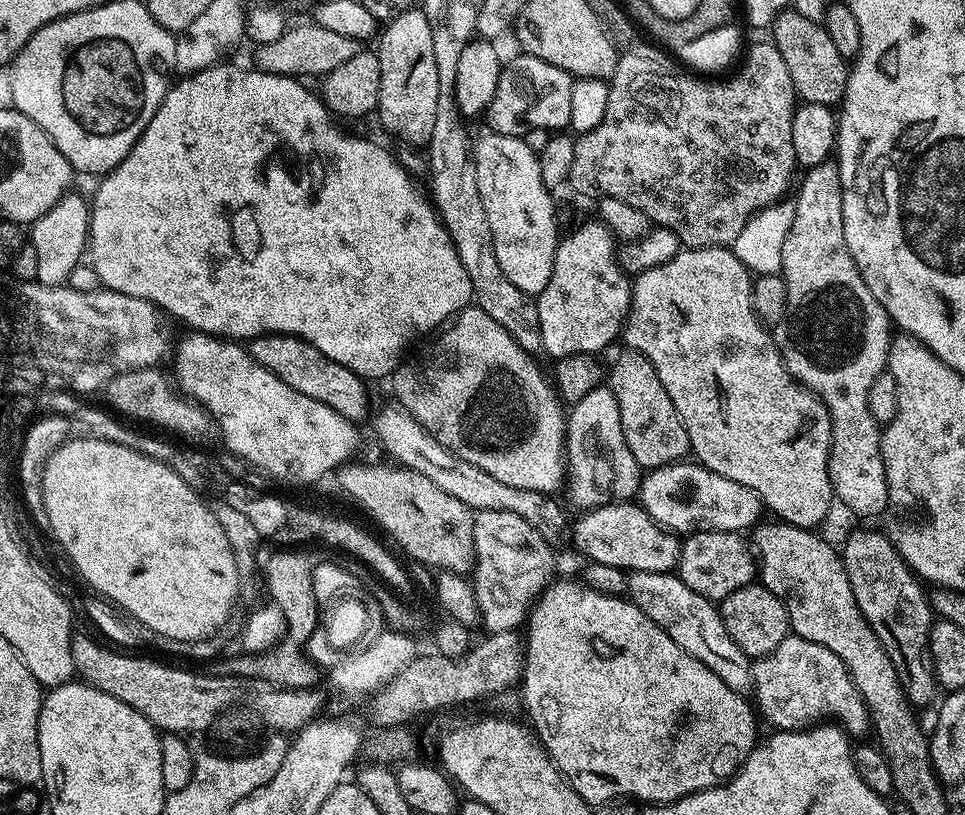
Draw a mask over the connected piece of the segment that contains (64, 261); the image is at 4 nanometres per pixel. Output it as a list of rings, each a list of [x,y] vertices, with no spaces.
[[[75,190],[69,191],[42,218],[33,221],[30,228],[30,242],[38,253],[38,274],[36,280],[44,285],[61,287],[65,285],[70,271],[83,261],[88,246],[88,228],[91,220],[90,204]]]

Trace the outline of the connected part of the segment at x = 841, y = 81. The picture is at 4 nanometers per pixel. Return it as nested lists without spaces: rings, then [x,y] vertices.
[[[799,14],[788,15],[776,17],[770,29],[770,40],[776,45],[778,54],[782,54],[786,70],[790,70],[797,97],[805,104],[821,104],[827,108],[843,105],[850,71],[849,61],[838,54],[834,41],[830,39],[830,34],[821,21]]]

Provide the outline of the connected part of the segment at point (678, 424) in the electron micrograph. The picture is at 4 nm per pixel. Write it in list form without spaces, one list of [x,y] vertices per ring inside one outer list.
[[[624,350],[624,353],[610,364],[610,387],[614,396],[618,398],[618,414],[622,418],[622,434],[626,434],[626,446],[630,446],[630,454],[634,454],[641,469],[664,467],[667,464],[683,461],[689,455],[686,426],[678,410],[674,410],[674,402],[670,394],[666,394],[666,386],[662,386],[662,381],[658,378],[658,370],[654,370],[650,358],[646,358],[640,352]]]

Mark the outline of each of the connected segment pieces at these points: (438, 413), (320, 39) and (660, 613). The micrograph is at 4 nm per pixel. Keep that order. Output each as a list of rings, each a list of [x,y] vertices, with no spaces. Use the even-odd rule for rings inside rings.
[[[469,306],[456,313],[455,316],[451,317],[450,323],[441,327],[431,337],[431,340],[432,345],[429,348],[422,349],[420,356],[414,357],[412,361],[409,359],[407,362],[401,363],[400,367],[392,373],[390,383],[392,383],[392,392],[396,395],[393,396],[395,403],[409,411],[414,419],[433,435],[446,450],[452,452],[458,458],[478,466],[479,469],[484,470],[491,477],[498,478],[499,482],[518,487],[519,490],[532,490],[547,494],[558,493],[557,491],[564,484],[564,468],[566,472],[566,433],[568,430],[566,405],[561,400],[559,392],[550,383],[549,377],[547,380],[544,377],[543,370],[532,361],[535,360],[533,353],[526,351],[509,332],[502,330],[502,326],[498,326],[498,322],[494,322],[494,318],[490,318],[490,314],[486,314],[486,310],[482,310],[478,306]]]
[[[307,22],[289,27],[288,31],[278,38],[278,42],[259,45],[256,51],[255,67],[262,72],[291,76],[293,78],[308,78],[304,76],[317,76],[323,78],[329,72],[338,70],[342,62],[350,62],[356,54],[362,51],[361,41],[346,38],[346,34],[337,34],[331,30],[322,30],[315,22]]]
[[[652,572],[652,617],[650,622],[657,624],[686,654],[698,658],[726,686],[730,686],[735,692],[744,694],[752,687],[753,661],[730,638],[726,626],[720,617],[719,607],[713,601],[702,598],[702,594],[694,594],[686,582],[680,580],[679,575],[672,572]]]

